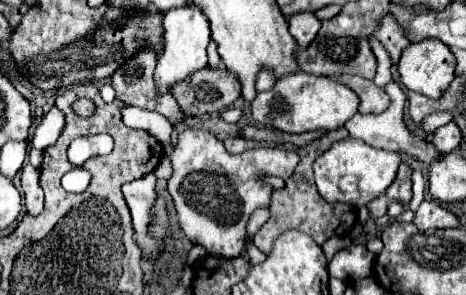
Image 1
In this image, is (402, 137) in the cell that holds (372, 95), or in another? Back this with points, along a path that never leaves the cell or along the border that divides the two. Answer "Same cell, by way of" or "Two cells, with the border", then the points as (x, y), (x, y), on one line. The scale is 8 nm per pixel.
Two cells, with the border (359, 112), (361, 112), (362, 114), (379, 114), (380, 112), (386, 111), (391, 105), (391, 97), (385, 92), (384, 88)

